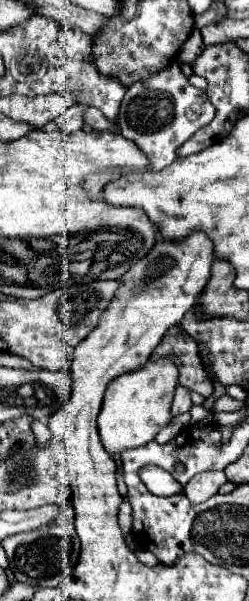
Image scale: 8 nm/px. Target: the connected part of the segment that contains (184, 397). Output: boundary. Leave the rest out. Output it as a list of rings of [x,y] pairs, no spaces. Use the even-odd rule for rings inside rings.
[[[179,385],[175,389],[175,399],[173,399],[173,415],[179,415],[179,413],[187,413],[191,409],[191,393],[187,391],[187,387]]]

